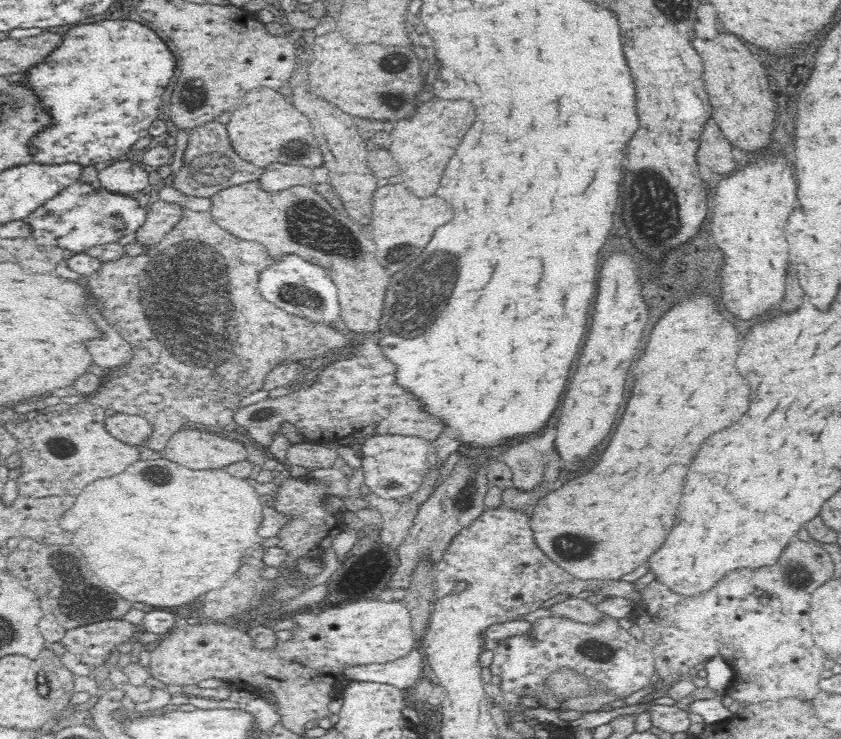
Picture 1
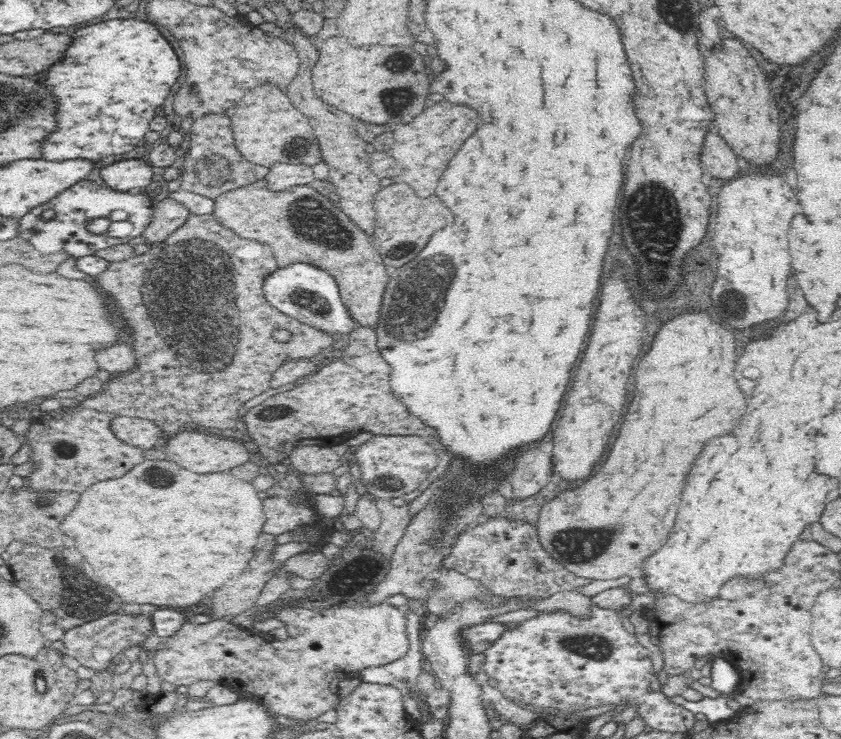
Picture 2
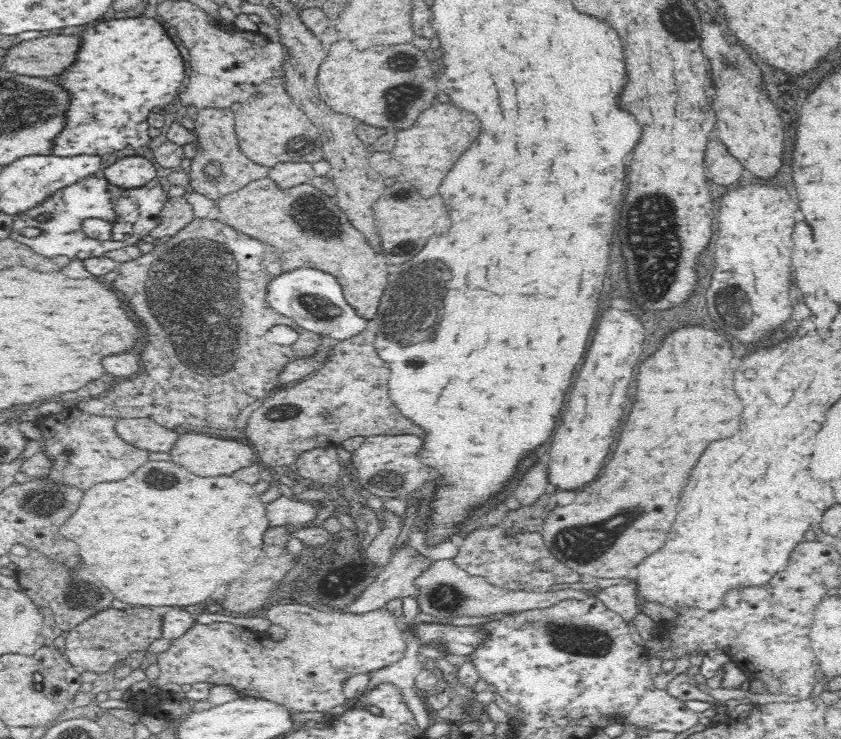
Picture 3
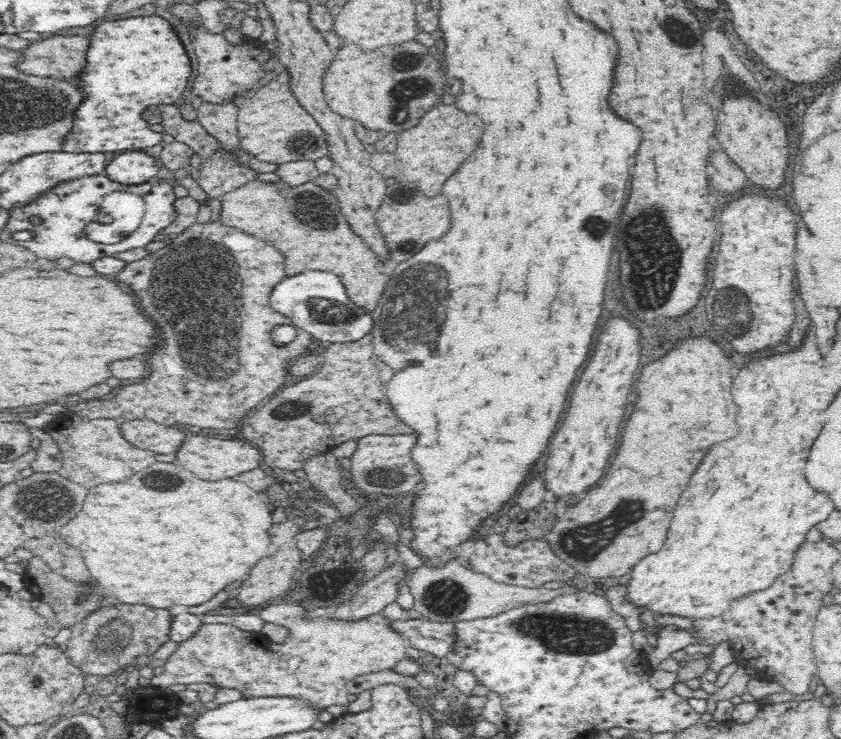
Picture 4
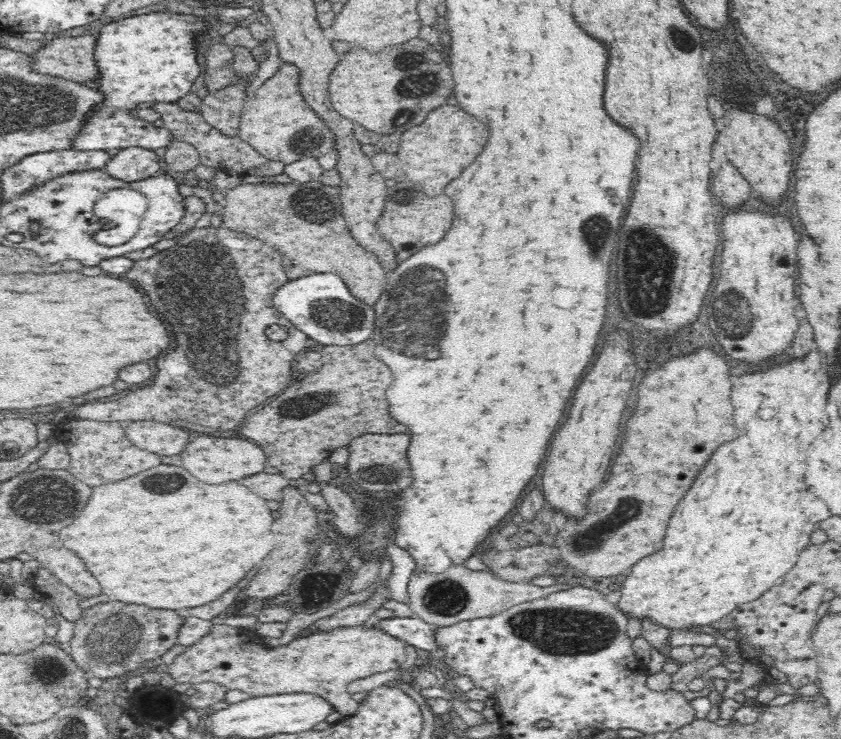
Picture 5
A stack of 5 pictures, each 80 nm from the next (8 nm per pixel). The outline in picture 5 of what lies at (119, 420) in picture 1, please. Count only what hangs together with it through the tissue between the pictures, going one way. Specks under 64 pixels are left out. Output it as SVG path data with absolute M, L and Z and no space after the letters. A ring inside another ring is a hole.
M155 420L127 422L124 424L124 432L134 446L161 456L180 454L193 437L184 428Z

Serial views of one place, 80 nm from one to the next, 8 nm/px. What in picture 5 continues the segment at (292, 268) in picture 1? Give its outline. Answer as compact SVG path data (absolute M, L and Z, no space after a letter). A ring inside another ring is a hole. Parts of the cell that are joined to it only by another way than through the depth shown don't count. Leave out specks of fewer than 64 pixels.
M309 273L289 280L275 292L272 304L309 338L324 345L360 344L374 334L375 309L352 296L343 278L336 273Z

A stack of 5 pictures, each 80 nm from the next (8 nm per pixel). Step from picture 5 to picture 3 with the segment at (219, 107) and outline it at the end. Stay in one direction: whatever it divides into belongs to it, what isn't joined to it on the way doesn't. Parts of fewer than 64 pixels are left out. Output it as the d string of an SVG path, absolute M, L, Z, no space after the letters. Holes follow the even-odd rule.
M203 108L193 121L196 135L196 155L191 159L190 170L187 173L188 183L192 190L217 201L221 196L236 192L249 182L269 176L270 167L256 164L241 153L234 130L234 113L230 109ZM216 162L220 166L218 178L206 172L206 166Z

